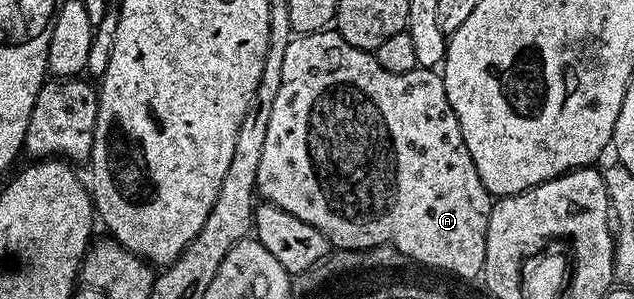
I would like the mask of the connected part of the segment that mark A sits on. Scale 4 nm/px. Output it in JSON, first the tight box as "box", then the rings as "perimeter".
{"box":[255,28,495,278],"perimeter":[[[326,28],[324,30],[316,30],[310,34],[297,34],[290,38],[287,44],[287,52],[283,52],[283,77],[279,80],[279,92],[275,92],[275,104],[271,108],[271,120],[267,120],[267,136],[263,143],[263,156],[259,159],[259,172],[257,173],[257,187],[255,190],[260,197],[261,194],[265,197],[262,199],[268,205],[278,206],[289,212],[291,216],[295,216],[299,220],[319,228],[325,233],[326,239],[331,240],[334,247],[342,250],[369,250],[377,246],[394,246],[410,263],[422,262],[423,265],[430,266],[433,270],[446,270],[447,273],[454,274],[457,278],[473,278],[476,274],[478,277],[484,271],[485,257],[487,256],[487,224],[493,211],[495,198],[494,195],[489,193],[488,188],[483,184],[483,180],[479,180],[479,172],[475,168],[475,160],[471,160],[471,152],[467,152],[467,144],[463,140],[463,132],[459,128],[459,120],[451,108],[451,100],[447,100],[447,88],[445,87],[444,77],[433,68],[418,68],[411,72],[403,72],[402,74],[387,72],[387,68],[383,68],[379,64],[376,53],[360,50],[351,44],[347,44],[347,40],[343,40],[343,36],[337,33],[336,29]]]}

